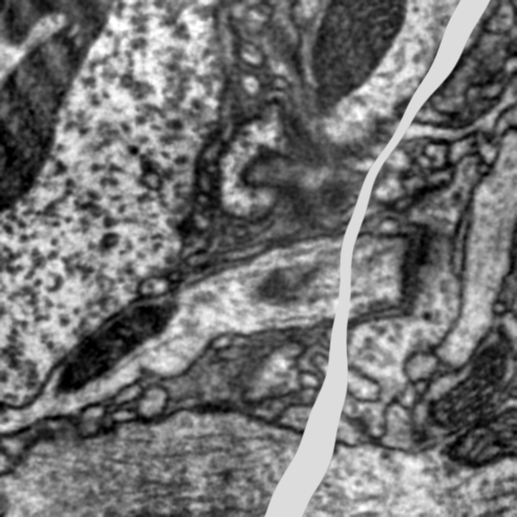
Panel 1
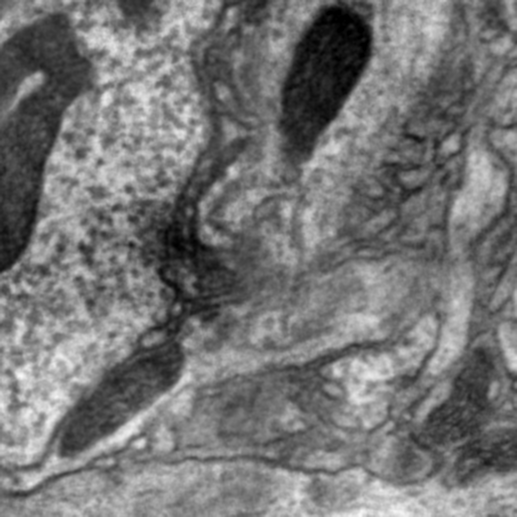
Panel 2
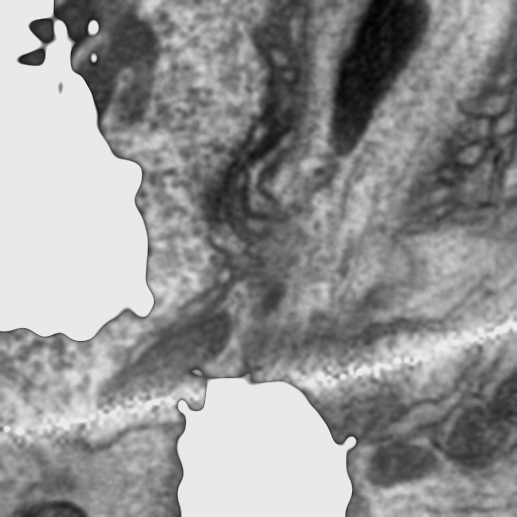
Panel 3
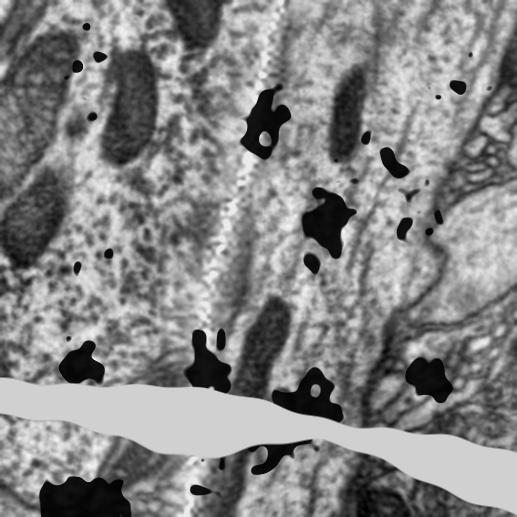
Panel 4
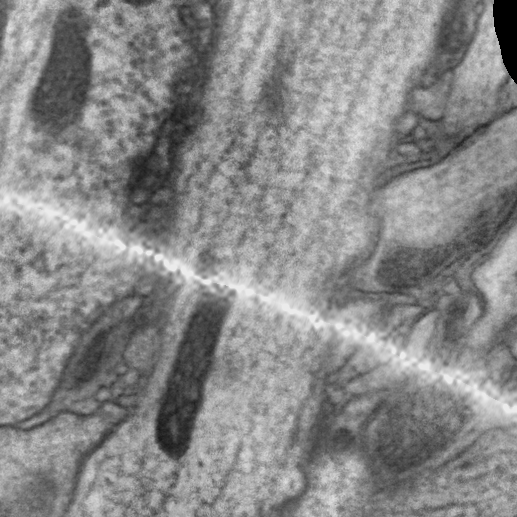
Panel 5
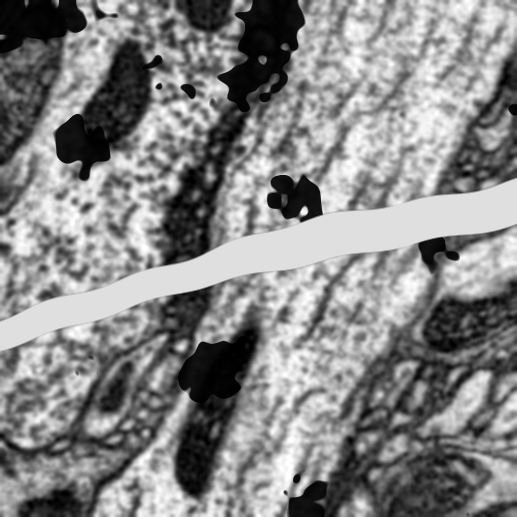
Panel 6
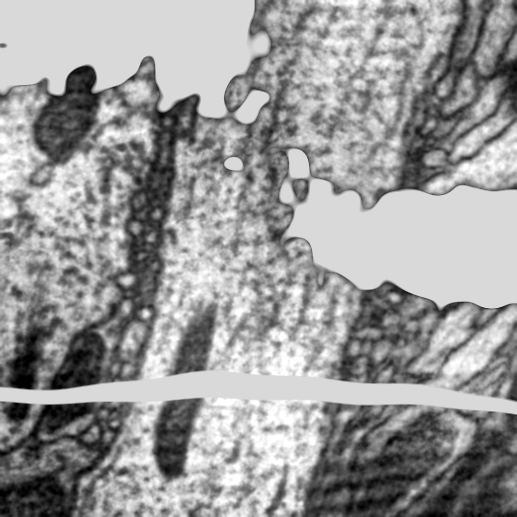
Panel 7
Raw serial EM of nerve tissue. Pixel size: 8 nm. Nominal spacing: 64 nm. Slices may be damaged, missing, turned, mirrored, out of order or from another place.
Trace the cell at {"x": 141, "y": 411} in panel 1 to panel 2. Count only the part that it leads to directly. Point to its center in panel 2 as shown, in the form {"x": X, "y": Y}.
{"x": 164, "y": 441}

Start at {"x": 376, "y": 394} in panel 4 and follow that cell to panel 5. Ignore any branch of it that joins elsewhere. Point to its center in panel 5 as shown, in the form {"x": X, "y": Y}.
{"x": 344, "y": 344}

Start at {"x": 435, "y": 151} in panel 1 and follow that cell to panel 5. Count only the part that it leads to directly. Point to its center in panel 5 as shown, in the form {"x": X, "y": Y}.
{"x": 405, "y": 126}

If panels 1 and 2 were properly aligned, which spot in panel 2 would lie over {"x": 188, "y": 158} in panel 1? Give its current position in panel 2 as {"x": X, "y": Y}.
{"x": 170, "y": 203}

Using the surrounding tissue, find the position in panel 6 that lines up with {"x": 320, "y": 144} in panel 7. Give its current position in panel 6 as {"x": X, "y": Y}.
{"x": 360, "y": 172}

